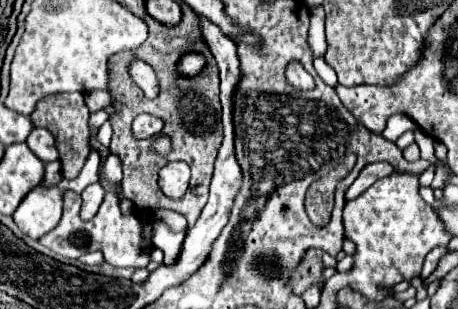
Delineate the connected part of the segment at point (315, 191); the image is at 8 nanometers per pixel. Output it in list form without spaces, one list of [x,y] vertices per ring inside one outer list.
[[[348,155],[348,161],[344,161],[332,173],[328,173],[326,177],[322,177],[310,185],[310,189],[306,193],[306,213],[314,225],[318,225],[318,227],[328,225],[332,209],[334,209],[336,185],[350,173],[354,163],[356,163],[356,157]]]

